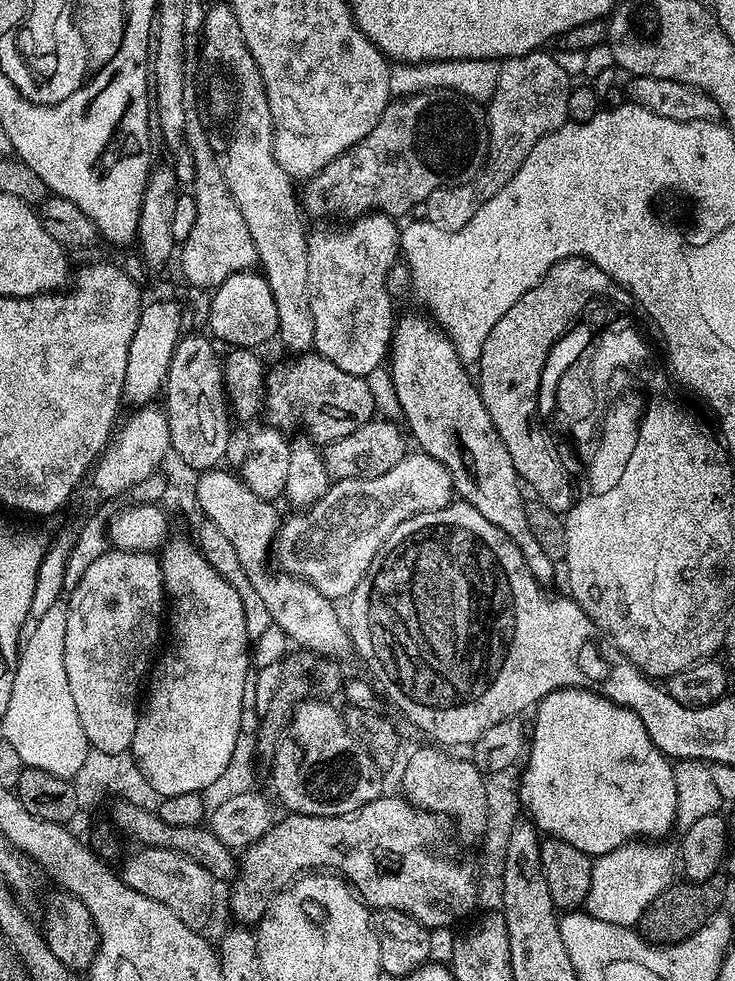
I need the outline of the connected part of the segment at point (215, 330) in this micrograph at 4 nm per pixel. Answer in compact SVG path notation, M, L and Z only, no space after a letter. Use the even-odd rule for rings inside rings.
M254 270L238 272L219 285L211 296L213 298L208 310L209 333L218 342L220 340L232 348L255 349L279 333L278 310L270 286L261 273Z

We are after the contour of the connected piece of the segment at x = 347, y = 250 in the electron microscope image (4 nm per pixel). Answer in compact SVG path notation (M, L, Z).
M369 212L366 216L357 216L351 221L349 228L341 232L312 232L308 237L308 265L310 266L310 314L314 314L314 348L319 355L326 357L334 366L346 370L346 374L367 377L375 368L385 363L392 343L394 331L394 315L392 316L392 296L388 293L388 271L396 264L396 258L401 255L400 251L400 228L397 221L391 216L385 216L382 212Z

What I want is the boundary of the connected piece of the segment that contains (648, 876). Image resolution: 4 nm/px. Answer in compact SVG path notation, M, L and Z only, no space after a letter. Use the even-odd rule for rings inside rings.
M633 842L623 844L610 854L595 857L592 873L590 874L590 890L586 894L582 908L594 918L602 918L602 922L610 922L614 926L632 928L639 925L642 914L674 882L672 876L672 864L674 868L674 852L668 848L659 848L656 842Z

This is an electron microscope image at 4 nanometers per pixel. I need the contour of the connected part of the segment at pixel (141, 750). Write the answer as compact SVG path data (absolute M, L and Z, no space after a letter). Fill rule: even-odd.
M176 538L169 539L159 553L158 559L164 579L164 590L167 599L170 601L170 615L166 620L166 643L151 669L150 675L147 677L146 696L148 692L148 701L145 704L143 701L142 711L136 721L134 742L130 751L142 774L149 780L150 785L158 790L158 794L167 798L174 795L190 794L191 792L202 793L204 788L210 786L230 765L230 758L234 752L234 744L238 739L240 723L242 722L242 694L246 680L250 675L250 639L247 634L246 615L243 610L242 599L239 598L237 590L206 560L191 539L190 541L176 540Z

